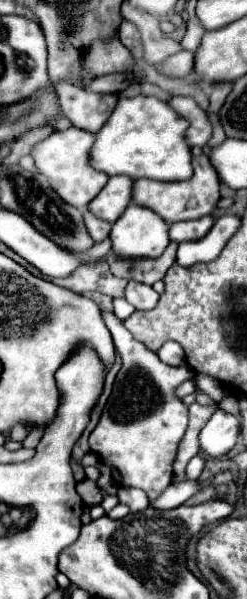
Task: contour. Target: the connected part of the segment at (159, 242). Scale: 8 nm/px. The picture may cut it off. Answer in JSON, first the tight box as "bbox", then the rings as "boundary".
{"bbox":[109,202,171,258],"boundary":[[[135,202],[127,206],[117,222],[113,222],[109,236],[113,240],[111,252],[117,256],[157,258],[171,242],[169,224],[153,210]]]}

